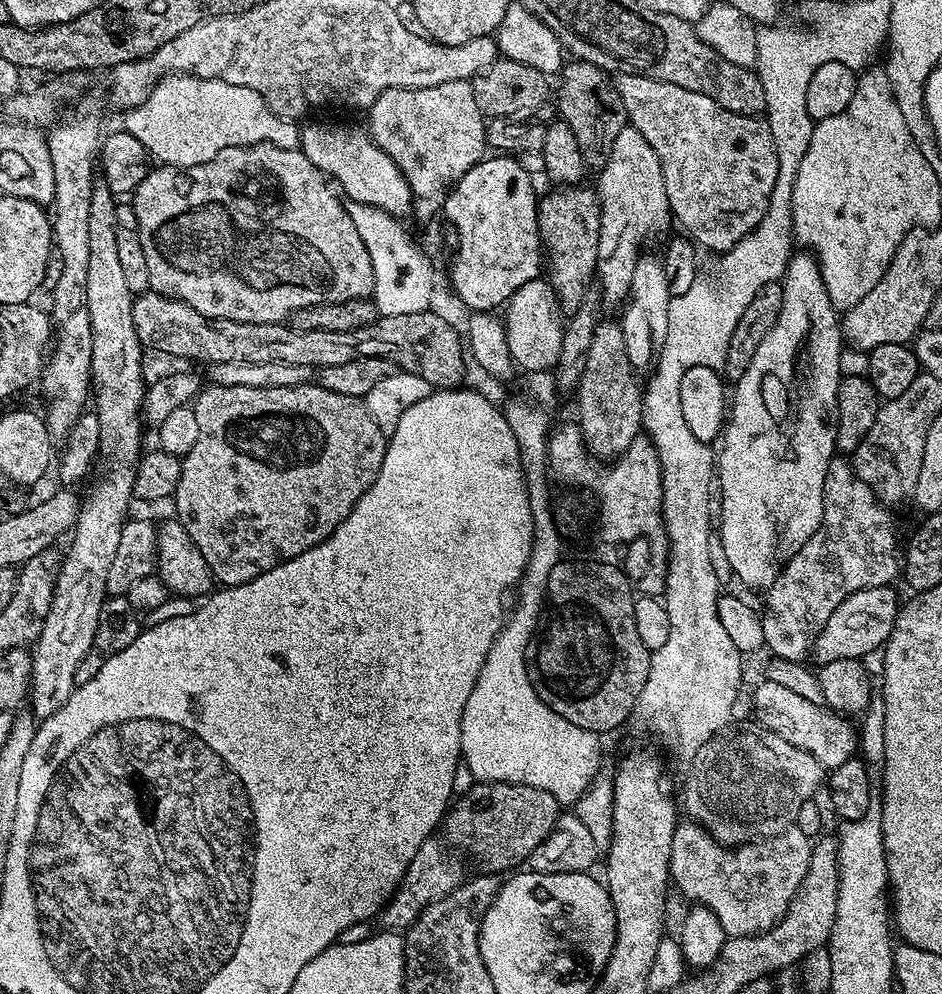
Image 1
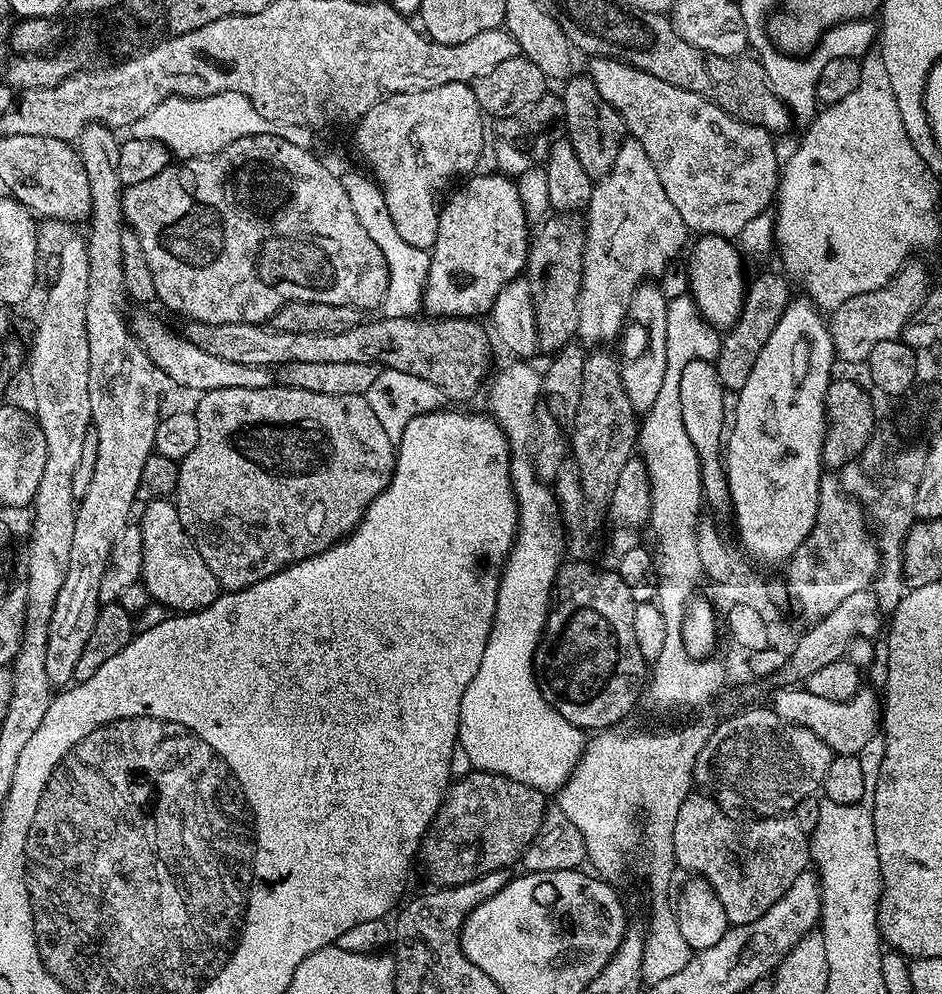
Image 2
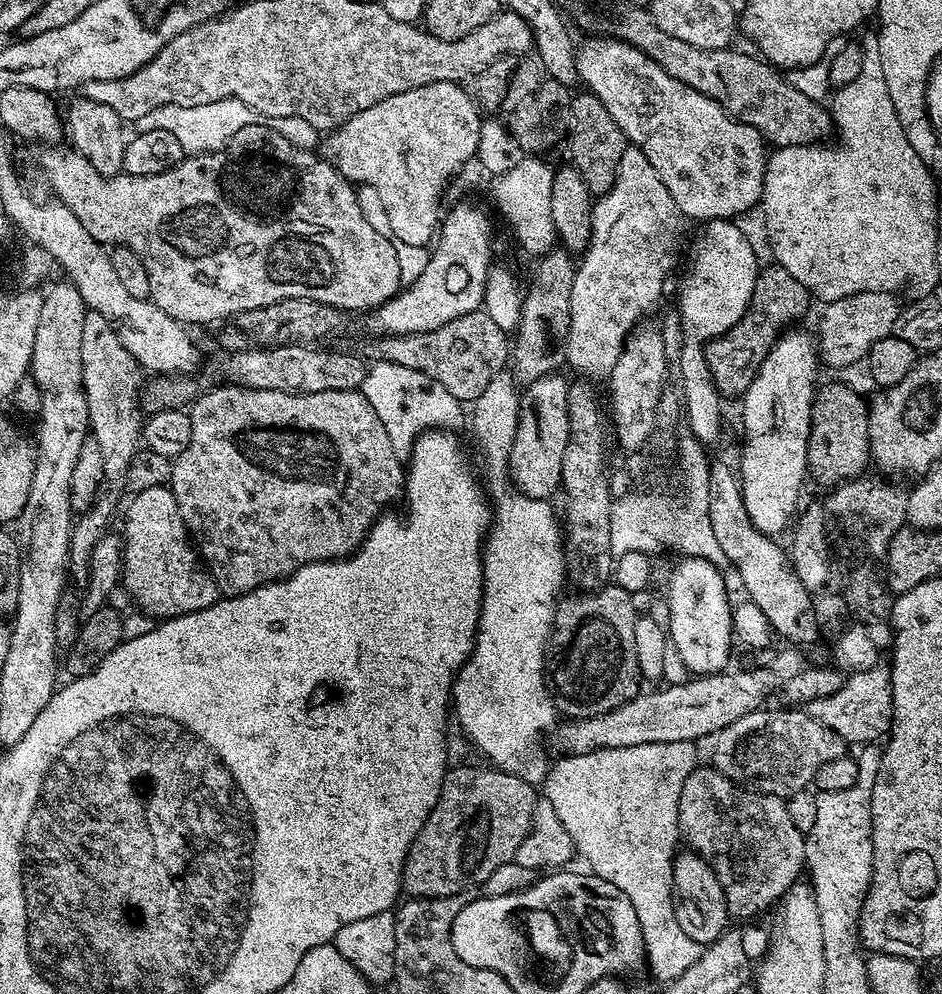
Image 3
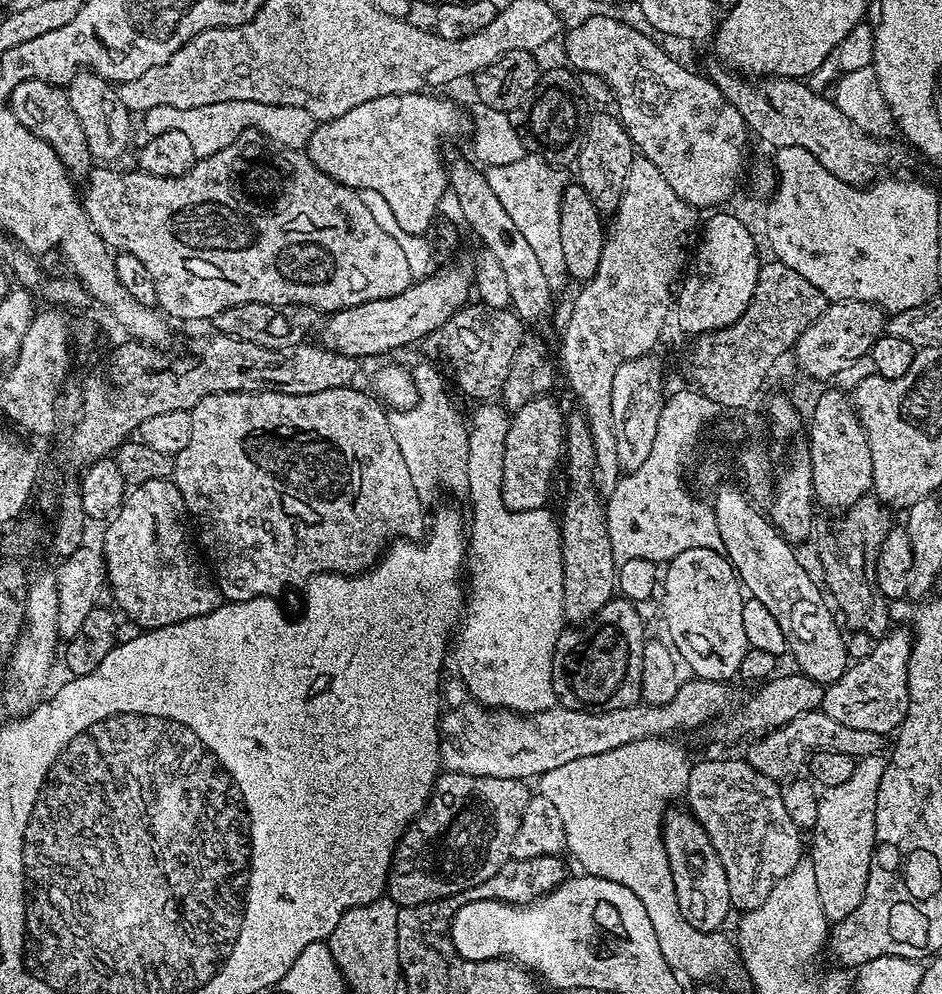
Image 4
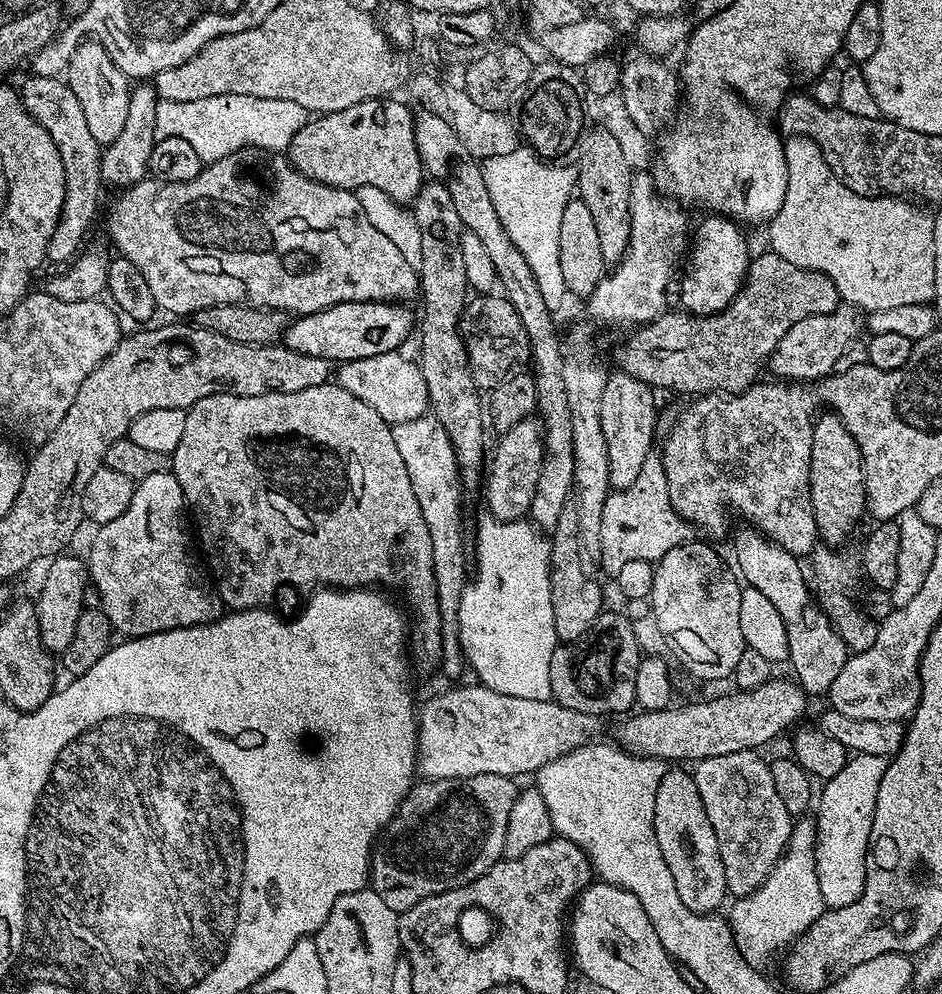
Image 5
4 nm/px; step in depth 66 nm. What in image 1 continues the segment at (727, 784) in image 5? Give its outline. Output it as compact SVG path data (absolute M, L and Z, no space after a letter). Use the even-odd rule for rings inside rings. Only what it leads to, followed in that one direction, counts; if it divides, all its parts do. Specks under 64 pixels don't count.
M684 818L677 823L674 830L674 842L670 854L671 883L693 905L708 908L718 918L725 937L756 936L779 924L786 914L790 902L802 886L802 878L806 878L813 841L802 830L793 826L780 832L777 836L761 838L739 846L719 844L701 824L691 818Z

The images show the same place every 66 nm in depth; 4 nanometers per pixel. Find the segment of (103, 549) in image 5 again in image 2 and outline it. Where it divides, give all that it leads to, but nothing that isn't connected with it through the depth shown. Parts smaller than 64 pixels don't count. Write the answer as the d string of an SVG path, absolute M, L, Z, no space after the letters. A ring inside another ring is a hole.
M152 498L144 508L144 517L138 520L142 538L142 564L140 580L149 597L173 613L200 612L222 595L218 578L206 566L198 546L186 534L182 518L178 518L175 503L168 498Z

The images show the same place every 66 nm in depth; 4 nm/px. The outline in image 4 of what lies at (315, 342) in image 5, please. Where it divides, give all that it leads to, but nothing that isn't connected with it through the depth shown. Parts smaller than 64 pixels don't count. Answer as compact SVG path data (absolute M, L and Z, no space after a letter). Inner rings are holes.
M460 256L453 264L446 265L437 276L429 274L417 279L409 288L402 290L402 294L362 302L358 306L331 313L319 329L319 343L338 354L357 358L384 356L407 344L419 345L427 336L437 332L458 309L469 303L468 295L473 295L475 282L473 257Z

